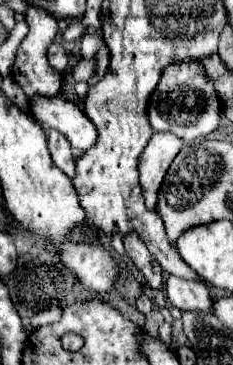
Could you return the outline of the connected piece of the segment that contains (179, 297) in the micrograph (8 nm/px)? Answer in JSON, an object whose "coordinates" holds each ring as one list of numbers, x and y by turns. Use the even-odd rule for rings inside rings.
{"coordinates":[[167,276,165,280,167,298,179,310,201,310,213,312,213,300,209,296,209,288,199,282,183,280,179,276]]}

